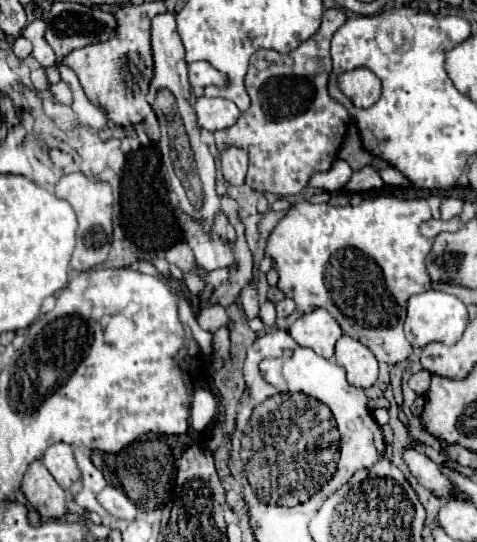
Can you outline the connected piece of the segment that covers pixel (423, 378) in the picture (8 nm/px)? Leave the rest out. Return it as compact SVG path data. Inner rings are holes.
M419 370L417 374L413 374L409 378L409 388L415 388L413 391L419 396L427 393L427 386L429 386L429 372L425 372L425 370Z

